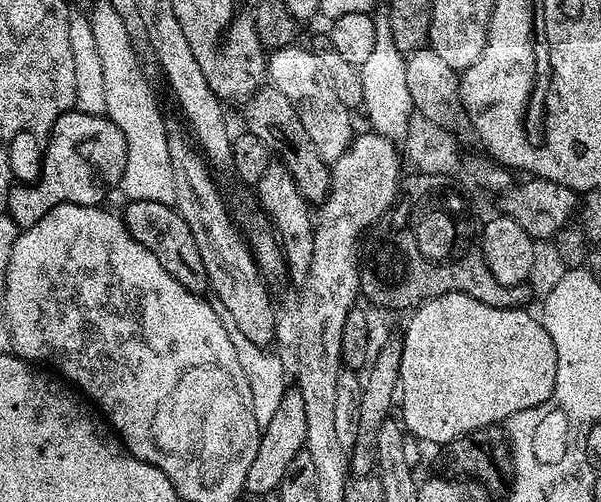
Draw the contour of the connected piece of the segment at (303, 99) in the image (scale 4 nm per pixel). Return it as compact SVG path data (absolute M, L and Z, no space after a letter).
M298 46L280 47L269 52L268 79L276 89L280 89L280 93L284 93L284 97L288 97L288 101L292 101L292 109L296 109L320 157L325 163L333 165L350 148L350 142L355 137L356 128L350 120L352 111L344 105L344 101L340 101L313 50L306 48L305 51Z

